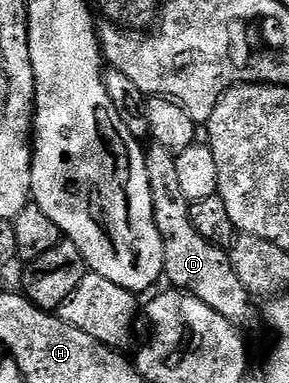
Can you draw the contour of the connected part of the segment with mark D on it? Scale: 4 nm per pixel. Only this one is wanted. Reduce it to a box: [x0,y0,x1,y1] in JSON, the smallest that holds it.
[145,144,254,320]

